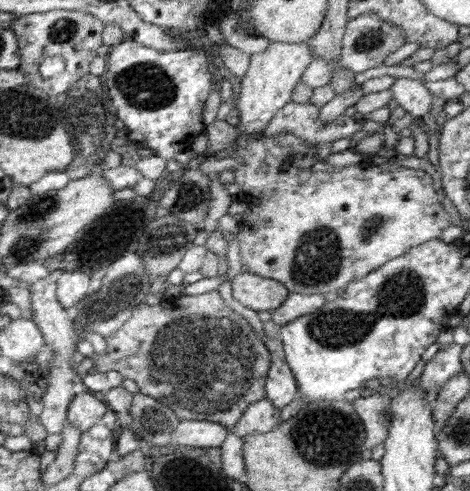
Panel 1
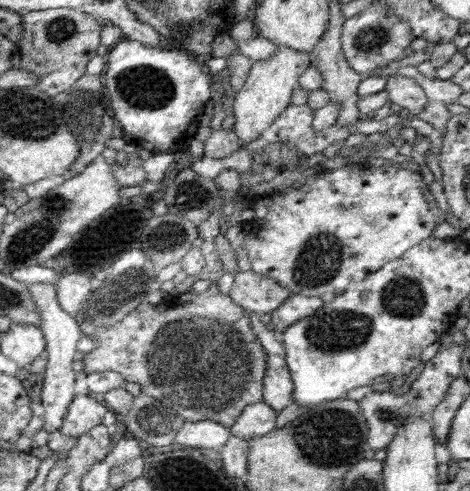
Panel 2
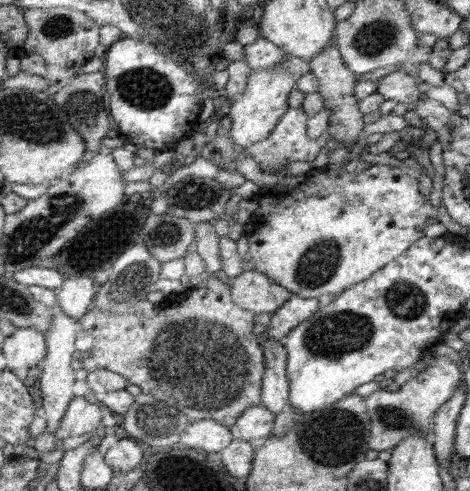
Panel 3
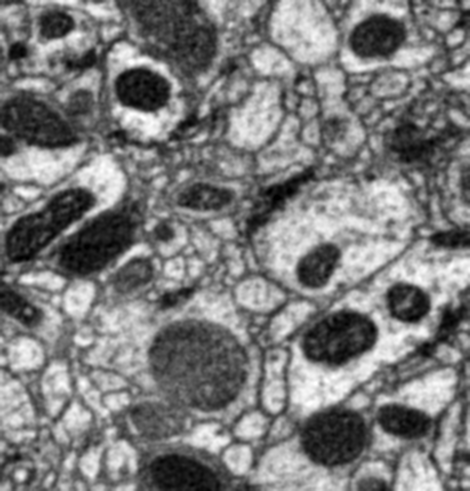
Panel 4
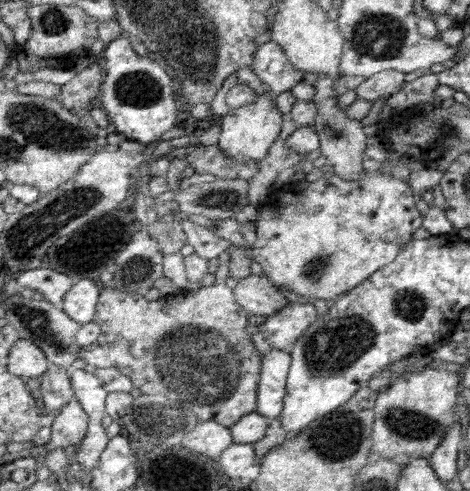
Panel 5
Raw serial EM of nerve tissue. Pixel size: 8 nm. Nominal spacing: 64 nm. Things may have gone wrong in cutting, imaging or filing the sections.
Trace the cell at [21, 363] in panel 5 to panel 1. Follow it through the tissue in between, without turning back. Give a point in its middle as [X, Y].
[20, 340]

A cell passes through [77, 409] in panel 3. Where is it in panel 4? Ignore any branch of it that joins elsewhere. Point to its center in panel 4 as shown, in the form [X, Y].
[78, 420]

